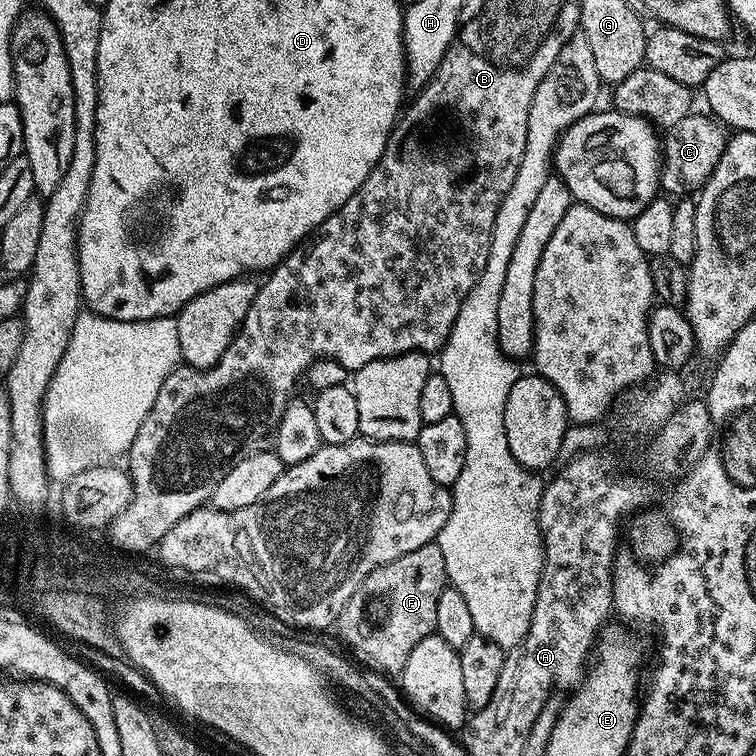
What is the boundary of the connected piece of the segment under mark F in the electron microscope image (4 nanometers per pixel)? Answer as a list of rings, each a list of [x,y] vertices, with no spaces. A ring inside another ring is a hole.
[[[435,542],[426,546],[418,546],[418,550],[410,550],[410,554],[402,554],[402,558],[394,558],[394,562],[386,562],[382,566],[378,566],[370,574],[366,574],[366,578],[362,582],[362,586],[358,586],[358,590],[354,590],[354,594],[350,594],[350,602],[346,602],[346,606],[340,611],[338,621],[338,629],[340,628],[340,636],[345,640],[347,651],[365,668],[372,668],[376,672],[383,672],[389,678],[399,677],[406,666],[406,660],[410,658],[410,650],[414,650],[414,646],[422,638],[433,635],[436,631],[436,623],[438,622],[438,594],[442,594],[442,590],[448,584],[448,575],[446,574],[446,562],[442,562],[442,550]]]

